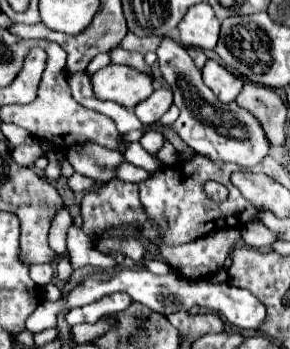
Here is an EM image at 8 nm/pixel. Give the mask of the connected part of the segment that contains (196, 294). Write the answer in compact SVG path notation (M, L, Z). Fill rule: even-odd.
M110 269L110 271L94 271L90 275L84 277L84 281L74 287L68 295L64 295L62 299L58 299L56 303L50 303L50 301L42 301L38 305L38 309L26 319L26 331L30 333L38 333L38 331L44 331L44 329L50 329L50 327L56 327L56 317L58 313L66 313L74 307L82 307L82 305L88 305L92 301L98 301L102 299L104 295L110 295L110 293L116 293L116 291L124 291L128 293L134 301L140 301L142 305L150 307L152 311L158 311L158 313L176 313L180 309L190 309L194 305L200 305L204 309L210 309L214 313L220 313L222 317L226 317L228 323L232 323L234 327L238 329L258 329L262 325L262 321L266 319L266 307L246 289L238 289L230 283L212 283L212 281L196 281L196 283L190 283L190 281L184 281L180 277L176 277L174 273L168 273L164 277L160 275L154 275L146 269ZM256 315L258 315L258 325L254 327L256 323Z

